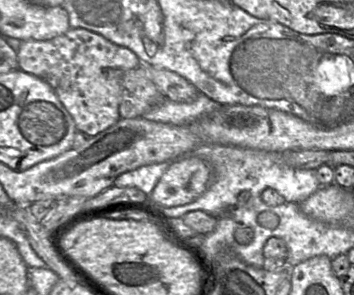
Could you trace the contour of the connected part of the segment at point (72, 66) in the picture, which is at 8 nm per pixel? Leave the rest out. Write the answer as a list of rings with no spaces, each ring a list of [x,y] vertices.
[[[70,28],[46,41],[21,41],[17,60],[18,69],[44,80],[53,88],[73,118],[76,129],[90,137],[118,122],[122,78],[128,70],[141,64],[128,48],[83,28]]]

